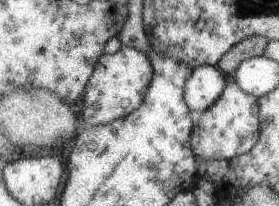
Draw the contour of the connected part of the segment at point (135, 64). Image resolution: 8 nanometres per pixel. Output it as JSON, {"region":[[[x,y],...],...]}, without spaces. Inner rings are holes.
{"region":[[[123,46],[121,51],[104,55],[95,66],[94,75],[87,84],[80,101],[80,115],[86,126],[109,124],[124,118],[143,105],[154,80],[155,70],[150,57],[142,51]]]}

